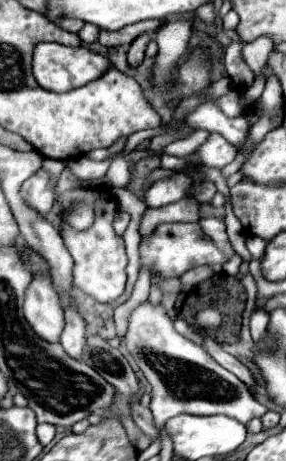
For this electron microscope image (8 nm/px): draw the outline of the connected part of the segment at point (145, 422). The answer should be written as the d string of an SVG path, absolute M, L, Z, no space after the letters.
M132 402L130 416L132 416L132 420L138 424L138 428L142 432L146 432L152 440L156 438L156 430L152 430L152 414L150 414L148 408L144 408L140 402Z

